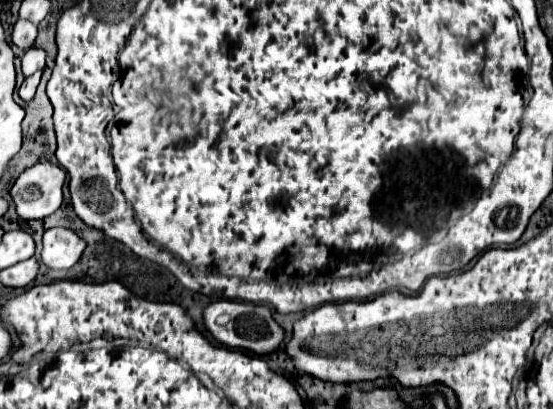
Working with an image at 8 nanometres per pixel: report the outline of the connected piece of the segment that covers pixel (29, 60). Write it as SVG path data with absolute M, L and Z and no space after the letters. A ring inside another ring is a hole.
M29 48L27 52L25 52L25 56L21 58L21 62L23 62L23 74L25 76L31 76L33 72L37 72L37 70L43 70L45 68L45 50L43 48Z

